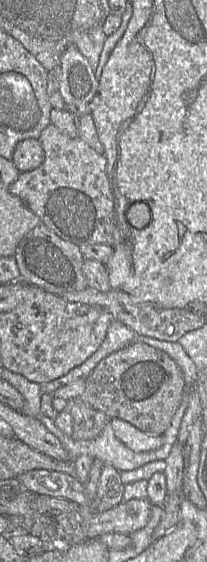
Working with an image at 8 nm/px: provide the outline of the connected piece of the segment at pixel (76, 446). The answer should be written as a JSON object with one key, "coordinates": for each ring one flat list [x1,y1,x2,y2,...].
{"coordinates":[[187,389,187,391,184,393,179,408,177,409,176,413,172,418,169,427,161,435,163,437,162,445,158,449,147,451,147,452,134,452,130,448,128,448,125,444,123,444,115,436,115,433,113,431,110,422,111,419,108,420,107,424,104,426,104,428,96,438,86,439,86,440,84,439,78,440,78,439,74,439,72,436,67,436,56,426,55,421,49,417,42,415,40,416,40,420,45,425,45,427,61,441,62,445,66,448,66,450,69,452,72,458,71,462,73,461,74,458,77,458,77,456,85,454,93,457,94,459,98,459,102,461,104,464,113,466,119,472,124,472,124,471,131,471,138,469,154,461,161,461,161,460,165,461,165,459,169,456,173,445,178,439,181,421,188,407,189,400,190,400,190,389]]}

